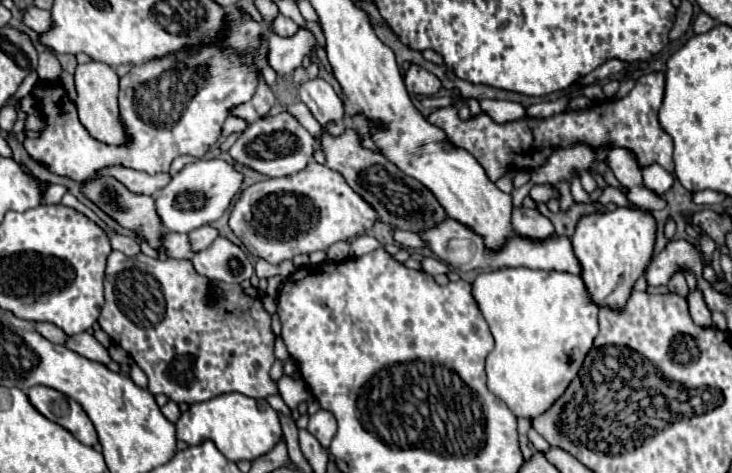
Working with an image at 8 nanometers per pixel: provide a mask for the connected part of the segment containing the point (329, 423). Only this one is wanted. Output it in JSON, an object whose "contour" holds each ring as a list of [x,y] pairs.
{"contour":[[[320,409],[316,415],[310,417],[306,429],[320,441],[320,445],[322,445],[324,449],[328,449],[334,433],[336,433],[336,419],[334,419],[334,415],[330,415],[328,411],[322,411],[322,409]]]}

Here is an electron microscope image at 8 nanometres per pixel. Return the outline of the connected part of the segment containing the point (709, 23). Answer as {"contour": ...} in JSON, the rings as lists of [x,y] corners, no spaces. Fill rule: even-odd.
{"contour":[[[700,13],[700,15],[694,19],[692,29],[694,29],[694,33],[706,33],[706,31],[710,31],[714,25],[716,25],[716,21],[714,21],[710,15]]]}

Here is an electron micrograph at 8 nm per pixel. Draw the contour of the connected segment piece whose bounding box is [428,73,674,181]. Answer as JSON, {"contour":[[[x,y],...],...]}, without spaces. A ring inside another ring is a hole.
{"contour":[[[650,73],[640,77],[634,89],[622,99],[594,101],[594,105],[586,111],[564,111],[550,119],[524,117],[500,125],[494,123],[486,113],[480,113],[478,117],[462,121],[456,107],[438,109],[428,119],[450,135],[450,143],[466,147],[466,151],[470,151],[486,169],[490,181],[496,181],[508,169],[538,169],[558,147],[570,147],[576,143],[588,143],[592,149],[604,143],[610,143],[612,147],[626,147],[638,157],[642,167],[660,163],[668,173],[674,173],[672,137],[658,123],[658,109],[664,99],[664,83],[664,73]]]}

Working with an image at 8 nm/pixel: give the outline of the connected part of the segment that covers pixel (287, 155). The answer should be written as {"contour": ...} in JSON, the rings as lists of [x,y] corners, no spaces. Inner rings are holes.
{"contour":[[[278,113],[250,123],[228,153],[236,163],[242,163],[266,177],[284,177],[306,167],[314,153],[314,139],[290,113]]]}

